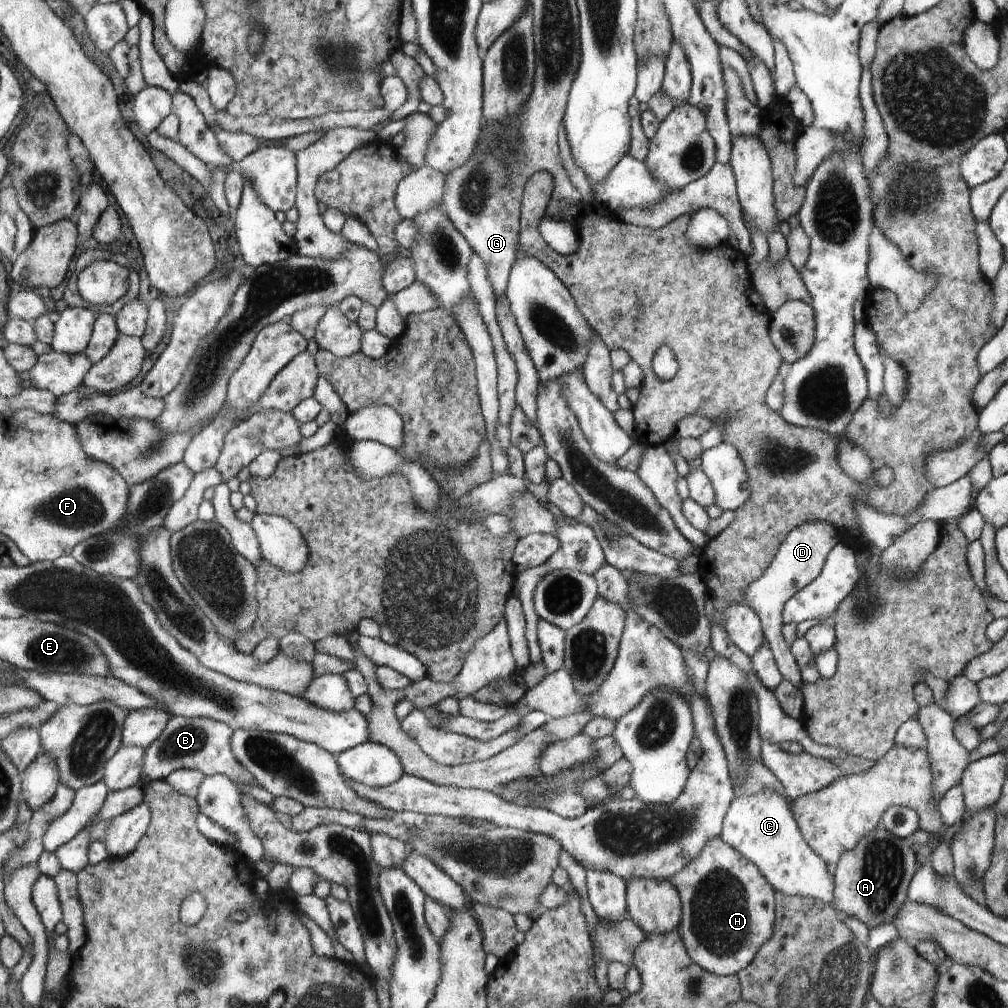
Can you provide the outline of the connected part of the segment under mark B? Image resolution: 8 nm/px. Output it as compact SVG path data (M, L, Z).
M172 715L161 736L146 748L143 776L145 784L154 780L165 780L179 769L191 769L206 775L222 774L234 785L256 785L254 776L237 762L231 750L233 731L225 723L203 717L180 717Z

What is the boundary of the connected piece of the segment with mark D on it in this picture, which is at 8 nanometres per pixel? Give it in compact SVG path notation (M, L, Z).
M825 521L806 522L795 527L778 548L778 553L774 556L772 563L762 576L752 582L743 591L743 598L747 601L747 606L752 608L761 621L763 638L768 647L772 650L776 667L780 675L794 686L801 690L805 684L801 678L801 670L797 666L796 660L791 652L791 646L786 643L782 635L783 609L786 602L811 584L820 576L826 558L830 550L840 543L840 533L837 529Z

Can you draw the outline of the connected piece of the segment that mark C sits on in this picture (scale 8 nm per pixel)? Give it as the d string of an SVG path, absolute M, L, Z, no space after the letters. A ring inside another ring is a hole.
M765 789L756 795L735 797L725 815L721 838L753 863L775 892L811 897L830 906L834 903L835 876L804 841L789 800L778 791Z

